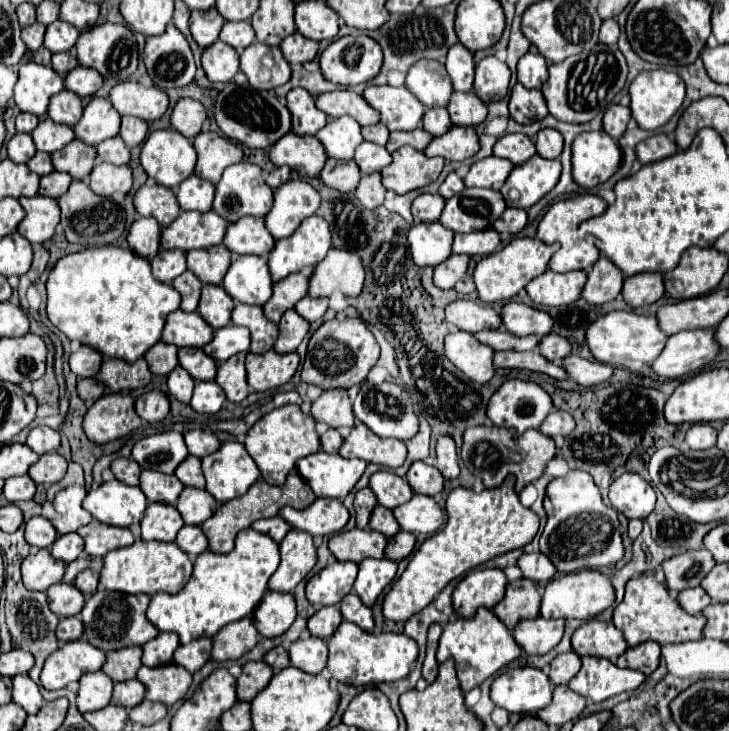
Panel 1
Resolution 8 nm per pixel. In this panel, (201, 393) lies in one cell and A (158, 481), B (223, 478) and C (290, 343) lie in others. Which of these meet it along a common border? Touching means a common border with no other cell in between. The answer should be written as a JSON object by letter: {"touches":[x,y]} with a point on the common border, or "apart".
{"A":"apart","B":"apart","C":"apart"}

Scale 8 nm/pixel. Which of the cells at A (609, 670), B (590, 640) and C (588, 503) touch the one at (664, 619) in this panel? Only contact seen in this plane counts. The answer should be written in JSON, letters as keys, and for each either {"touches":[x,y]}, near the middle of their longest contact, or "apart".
{"A":"apart","B":{"touches":[621,632]},"C":"apart"}

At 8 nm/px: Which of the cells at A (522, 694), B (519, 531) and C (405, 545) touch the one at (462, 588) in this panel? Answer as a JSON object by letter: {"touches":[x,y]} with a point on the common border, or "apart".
{"A":"apart","B":{"touches":[470,570]},"C":"apart"}

